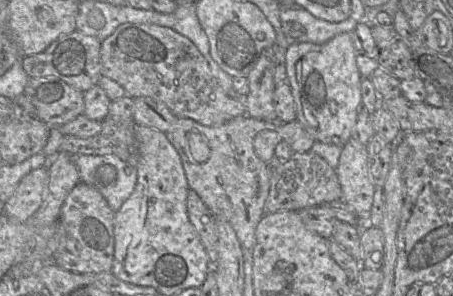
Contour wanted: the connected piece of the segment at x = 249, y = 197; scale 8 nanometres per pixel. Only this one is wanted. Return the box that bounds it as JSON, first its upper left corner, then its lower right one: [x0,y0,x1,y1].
[166,114,315,250]

